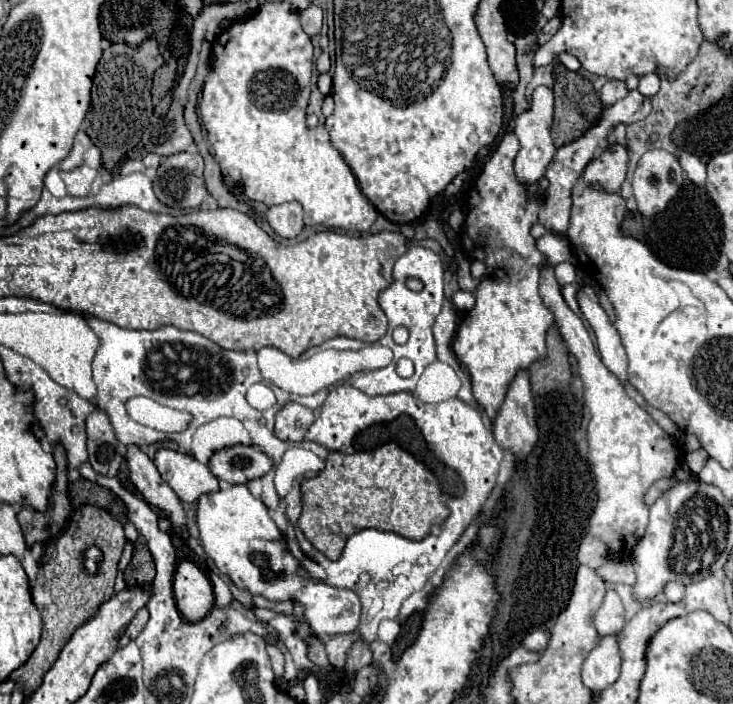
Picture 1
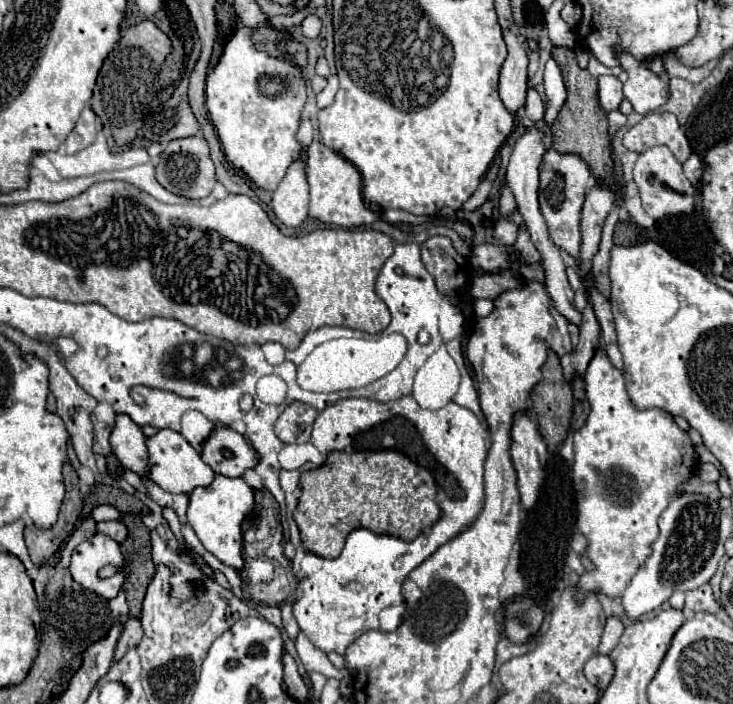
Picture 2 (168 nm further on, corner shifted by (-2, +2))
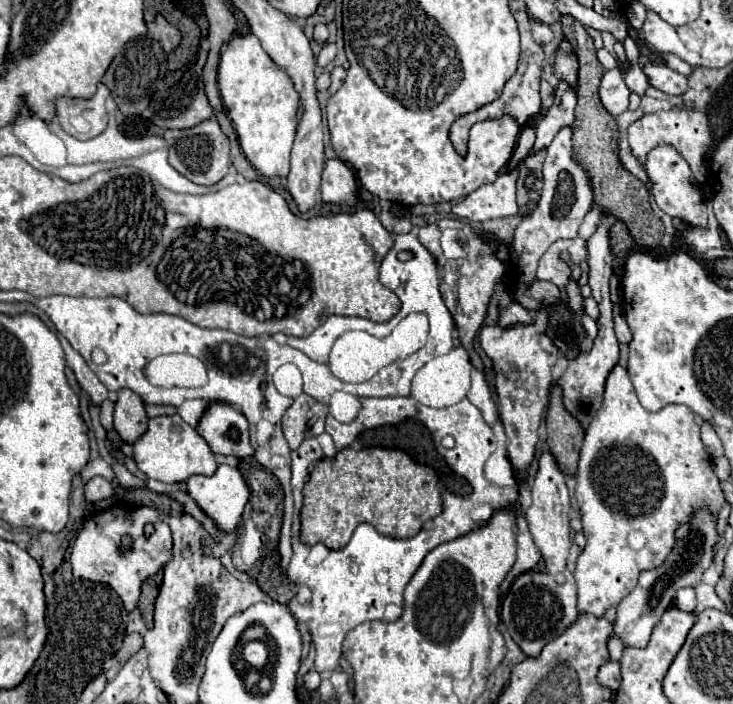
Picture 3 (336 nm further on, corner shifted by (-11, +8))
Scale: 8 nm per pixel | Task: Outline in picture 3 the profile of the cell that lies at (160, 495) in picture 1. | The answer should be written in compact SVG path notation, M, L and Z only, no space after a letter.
M128 388L118 390L118 400L114 408L114 428L118 430L122 440L134 444L134 440L146 432L146 426L148 416L140 396L136 396L136 392Z

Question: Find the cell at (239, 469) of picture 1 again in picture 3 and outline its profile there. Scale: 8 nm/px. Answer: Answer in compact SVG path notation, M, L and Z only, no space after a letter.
M208 404L204 416L196 426L196 432L208 442L214 454L236 458L246 458L254 454L248 440L248 420L230 404Z

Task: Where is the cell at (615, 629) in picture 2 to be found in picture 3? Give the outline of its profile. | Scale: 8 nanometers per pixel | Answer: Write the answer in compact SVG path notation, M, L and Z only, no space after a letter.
M612 636L610 642L608 642L608 650L610 650L610 660L612 660L612 662L618 662L620 656L622 656L622 650L624 650L622 640L616 638L616 636Z

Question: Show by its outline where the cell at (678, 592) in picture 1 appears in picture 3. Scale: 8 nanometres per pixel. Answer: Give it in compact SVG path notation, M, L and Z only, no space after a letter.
M680 588L680 592L676 592L676 608L684 612L692 612L696 608L696 594L692 588Z

